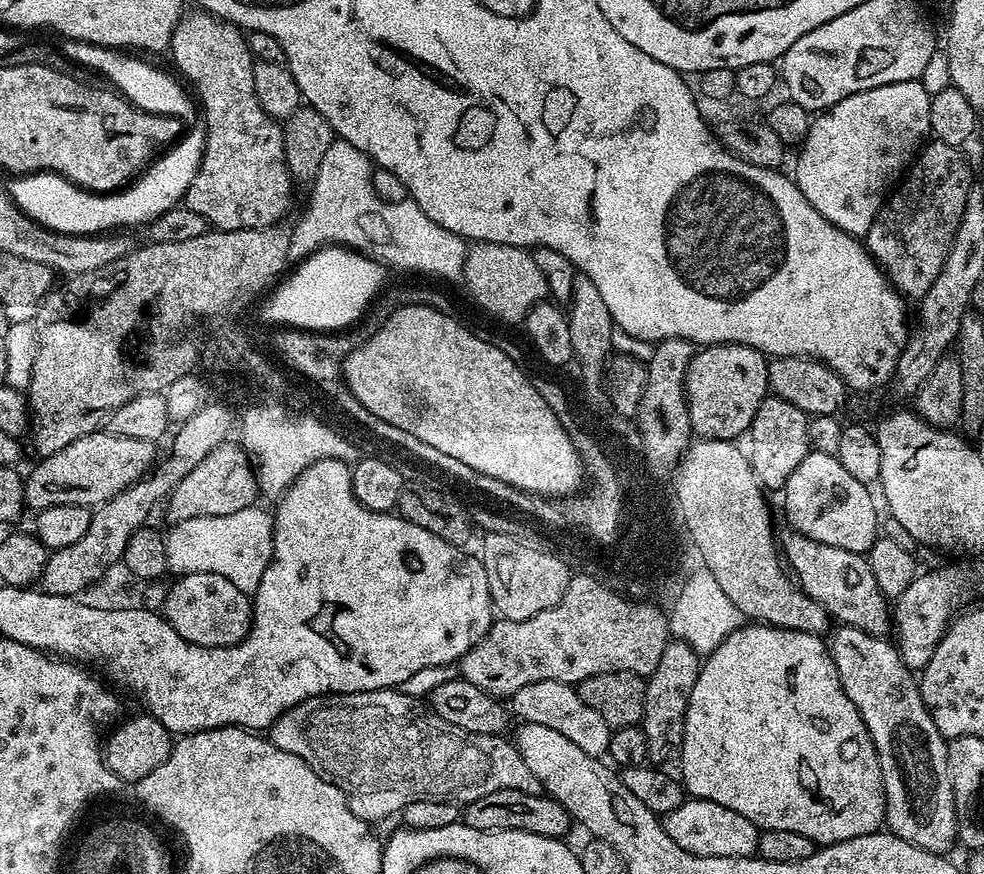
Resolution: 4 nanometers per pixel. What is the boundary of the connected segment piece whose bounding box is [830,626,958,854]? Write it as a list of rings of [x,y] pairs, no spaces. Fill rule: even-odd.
[[[840,626],[837,627],[837,629],[836,633],[834,633],[835,631],[831,633],[831,636],[833,636],[832,640],[830,639],[830,651],[834,658],[834,666],[838,670],[838,678],[846,690],[850,702],[854,702],[854,706],[862,714],[862,722],[866,726],[866,730],[870,734],[870,738],[876,747],[878,762],[880,763],[880,769],[882,770],[882,782],[884,783],[884,824],[886,825],[887,831],[891,832],[893,836],[902,838],[906,842],[910,842],[914,846],[918,846],[927,852],[939,852],[941,854],[951,853],[952,843],[955,845],[958,837],[956,835],[956,807],[954,806],[954,794],[952,793],[950,774],[948,773],[948,746],[945,736],[938,730],[938,726],[934,726],[934,718],[930,718],[930,714],[922,702],[917,677],[913,675],[909,669],[905,668],[895,643],[889,642],[882,636],[871,636],[857,628]]]

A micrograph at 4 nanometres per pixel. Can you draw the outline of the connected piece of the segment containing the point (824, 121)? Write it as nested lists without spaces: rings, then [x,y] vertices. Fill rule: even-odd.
[[[907,80],[850,94],[850,98],[842,98],[842,102],[838,102],[833,108],[826,108],[819,113],[813,119],[804,143],[799,145],[800,157],[796,160],[796,172],[794,171],[794,179],[806,202],[810,202],[810,206],[814,206],[814,210],[818,210],[822,218],[838,226],[838,230],[857,238],[867,237],[890,189],[929,139],[932,131],[931,101],[932,93],[926,91],[920,80]]]

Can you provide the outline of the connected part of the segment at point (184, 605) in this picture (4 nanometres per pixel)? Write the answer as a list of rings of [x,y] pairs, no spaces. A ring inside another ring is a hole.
[[[185,572],[175,579],[164,596],[162,615],[170,627],[178,630],[183,640],[194,646],[225,648],[248,637],[252,629],[252,601],[249,593],[238,590],[238,586],[222,578],[222,574]]]

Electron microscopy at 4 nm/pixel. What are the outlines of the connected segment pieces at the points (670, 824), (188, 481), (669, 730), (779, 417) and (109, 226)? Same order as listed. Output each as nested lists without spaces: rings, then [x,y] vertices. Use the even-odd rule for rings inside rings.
[[[685,799],[676,809],[670,810],[662,820],[666,834],[682,846],[690,854],[698,854],[706,858],[742,858],[756,856],[756,847],[761,829],[750,822],[750,818],[742,818],[730,806],[718,806],[718,802],[709,800]]]
[[[225,442],[218,445],[167,497],[169,521],[179,522],[199,516],[221,516],[234,514],[234,510],[253,507],[257,503],[258,485],[254,465],[239,443]]]
[[[672,638],[669,639],[666,650],[662,650],[662,662],[658,662],[658,666],[652,671],[651,676],[647,677],[644,686],[644,718],[642,727],[646,734],[649,761],[658,762],[654,760],[666,759],[671,752],[673,755],[679,749],[680,743],[684,741],[684,715],[688,709],[690,690],[700,673],[701,663],[701,653],[695,652],[686,642]]]
[[[771,394],[765,396],[764,401],[758,406],[758,414],[754,414],[752,419],[752,441],[749,442],[748,448],[746,447],[746,455],[761,488],[783,489],[794,466],[798,466],[798,462],[808,456],[809,419],[808,413],[798,410],[798,406],[790,406],[790,402]]]
[[[200,142],[184,143],[171,145],[163,155],[143,169],[139,179],[129,183],[123,190],[111,194],[97,194],[85,190],[72,181],[57,176],[55,172],[38,172],[12,178],[6,185],[6,191],[26,215],[55,232],[100,234],[105,230],[119,229],[116,228],[119,224],[140,226],[153,220],[158,214],[177,207],[188,193],[190,182],[194,182],[194,174],[198,170],[200,159],[204,157],[204,145]]]

